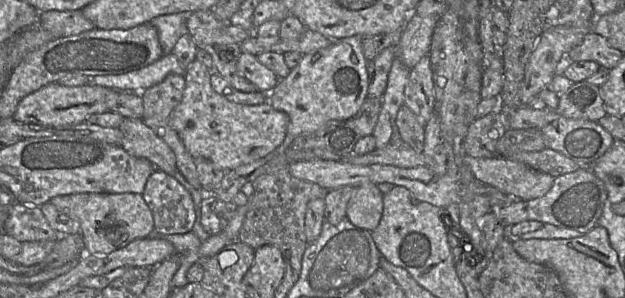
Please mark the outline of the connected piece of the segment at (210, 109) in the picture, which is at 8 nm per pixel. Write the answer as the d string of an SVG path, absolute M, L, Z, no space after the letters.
M196 59L186 68L183 96L169 115L169 126L177 132L194 159L207 159L220 169L229 171L261 159L280 146L287 135L289 116L274 109L269 102L260 105L242 105L228 101L213 90L210 80L212 71L213 69L207 68Z

